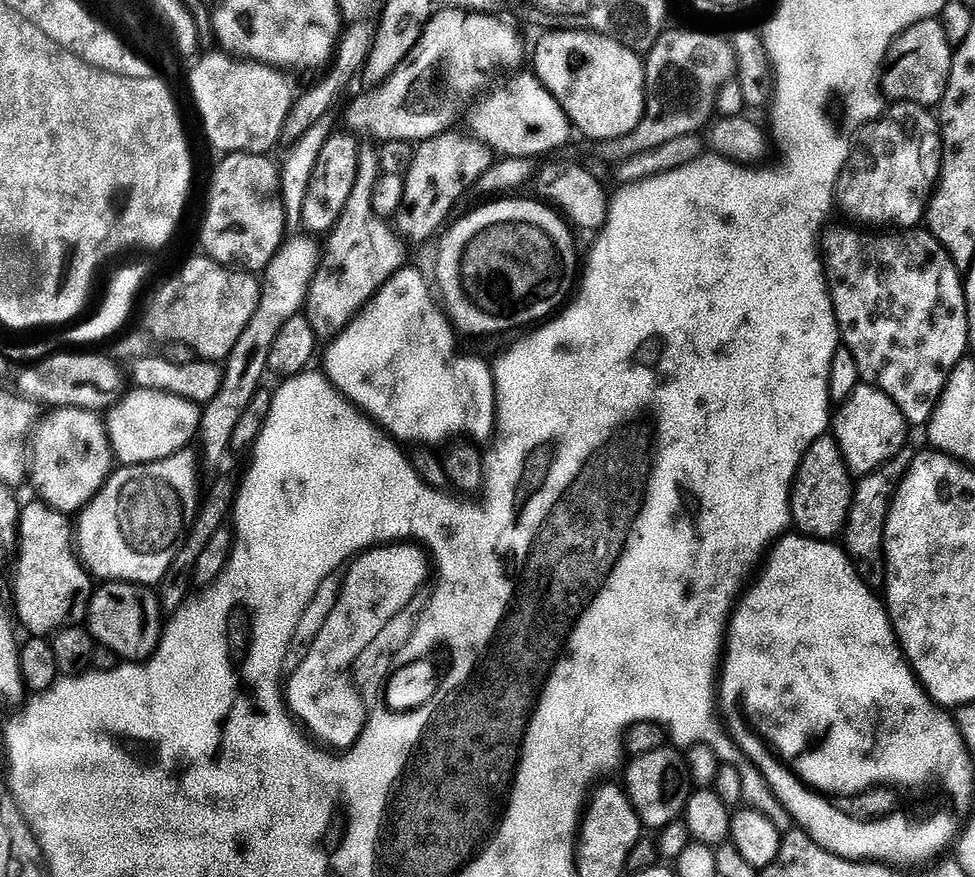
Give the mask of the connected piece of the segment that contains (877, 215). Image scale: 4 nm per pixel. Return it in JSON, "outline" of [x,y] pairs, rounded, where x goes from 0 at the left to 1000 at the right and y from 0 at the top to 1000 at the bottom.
{"outline":[[[918,117],[908,129],[907,136],[891,143],[882,152],[870,190],[862,200],[858,210],[861,236],[864,235],[872,245],[888,253],[921,255],[925,262],[941,259],[941,254],[945,254],[949,247],[955,221],[962,208],[965,184],[961,178],[966,170],[963,138],[953,124],[939,117]]]}

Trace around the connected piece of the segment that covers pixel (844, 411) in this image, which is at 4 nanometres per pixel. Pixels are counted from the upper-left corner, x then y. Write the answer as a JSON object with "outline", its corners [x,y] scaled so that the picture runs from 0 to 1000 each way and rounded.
{"outline":[[[883,436],[876,449],[872,449],[872,454],[858,465],[862,466],[855,470],[855,496],[875,544],[891,543],[932,505],[933,485],[925,468],[921,468],[915,455],[895,438]]]}

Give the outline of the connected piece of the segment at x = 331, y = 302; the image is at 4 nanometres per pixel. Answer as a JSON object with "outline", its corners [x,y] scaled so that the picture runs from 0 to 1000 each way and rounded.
{"outline":[[[370,168],[369,200],[365,203],[361,225],[357,227],[349,252],[335,270],[336,279],[334,277],[331,279],[324,316],[321,317],[316,332],[314,359],[324,375],[325,384],[348,383],[358,367],[373,355],[378,342],[390,332],[390,327],[405,310],[410,309],[410,304],[416,299],[415,275],[399,257],[399,261],[394,257],[397,255],[395,247],[389,246],[382,238],[384,212],[391,200],[387,170]]]}

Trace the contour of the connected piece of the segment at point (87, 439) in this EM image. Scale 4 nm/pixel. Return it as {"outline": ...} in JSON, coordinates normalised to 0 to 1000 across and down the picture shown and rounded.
{"outline":[[[58,465],[49,475],[42,478],[40,482],[36,485],[35,496],[31,502],[31,552],[41,560],[40,569],[44,574],[48,575],[50,579],[56,579],[59,584],[67,586],[78,586],[87,579],[92,571],[103,561],[103,558],[107,555],[107,551],[110,550],[112,543],[117,537],[117,521],[115,518],[115,506],[111,503],[111,486],[110,482],[99,471],[89,470],[87,465]]]}

